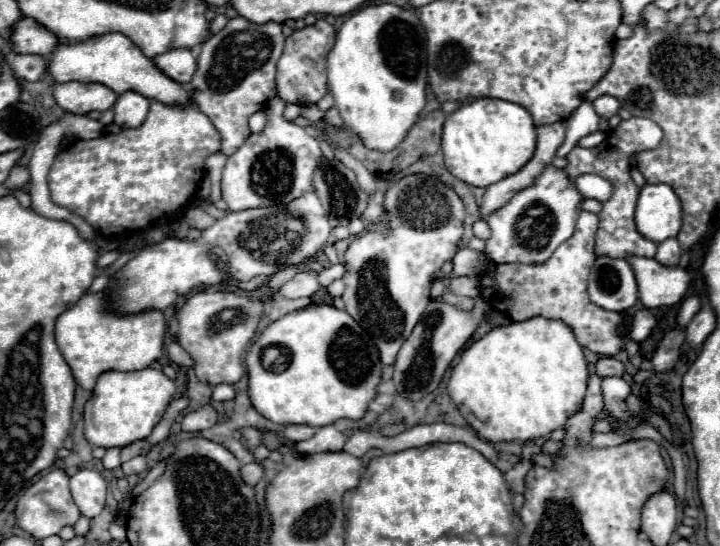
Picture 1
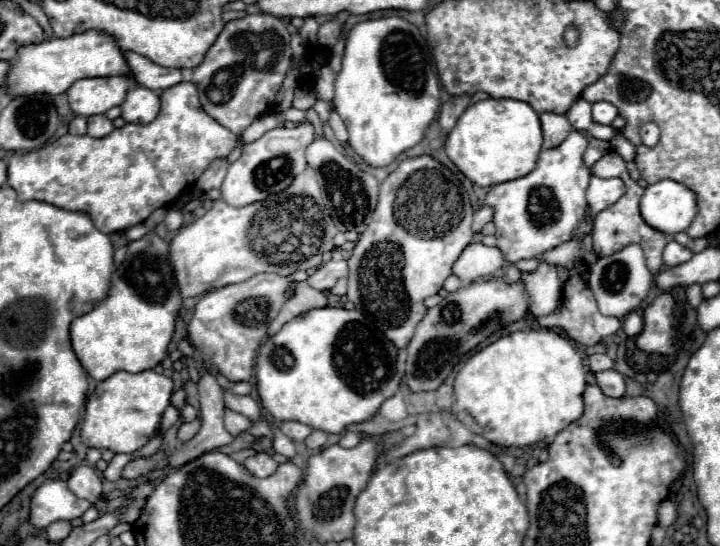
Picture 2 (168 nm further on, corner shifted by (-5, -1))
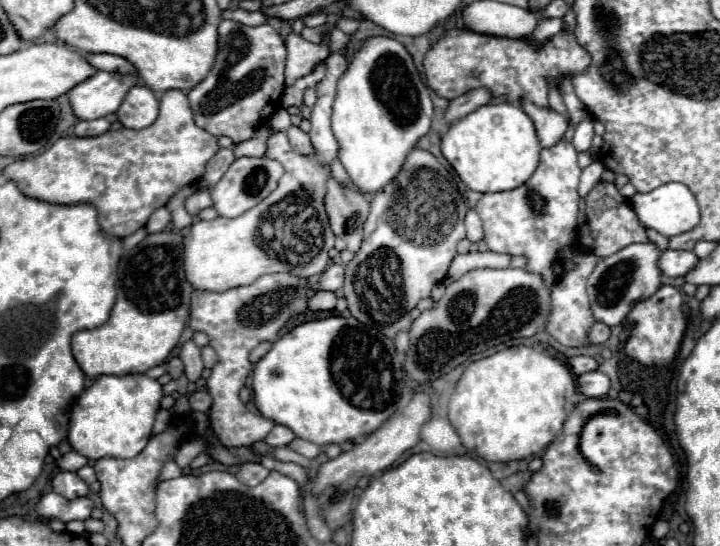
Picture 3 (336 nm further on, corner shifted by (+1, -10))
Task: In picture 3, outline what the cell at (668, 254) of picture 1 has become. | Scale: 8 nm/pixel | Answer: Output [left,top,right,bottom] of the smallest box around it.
[660,250,698,278]

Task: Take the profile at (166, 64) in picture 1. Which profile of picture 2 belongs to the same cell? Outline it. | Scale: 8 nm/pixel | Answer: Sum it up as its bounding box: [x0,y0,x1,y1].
[124,51,184,89]

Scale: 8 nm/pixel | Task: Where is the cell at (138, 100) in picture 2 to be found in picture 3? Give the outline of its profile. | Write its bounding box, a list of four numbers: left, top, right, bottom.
[116,84,158,128]

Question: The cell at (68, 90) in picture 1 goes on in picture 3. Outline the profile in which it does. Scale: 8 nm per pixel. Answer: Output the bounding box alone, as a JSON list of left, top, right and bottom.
[68,72,138,120]

